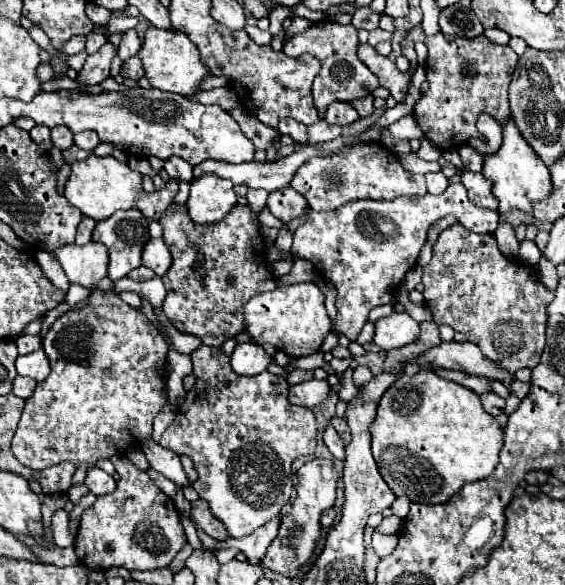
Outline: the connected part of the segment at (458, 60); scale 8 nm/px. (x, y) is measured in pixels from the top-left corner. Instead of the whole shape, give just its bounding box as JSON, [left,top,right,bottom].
[414,32,518,148]

